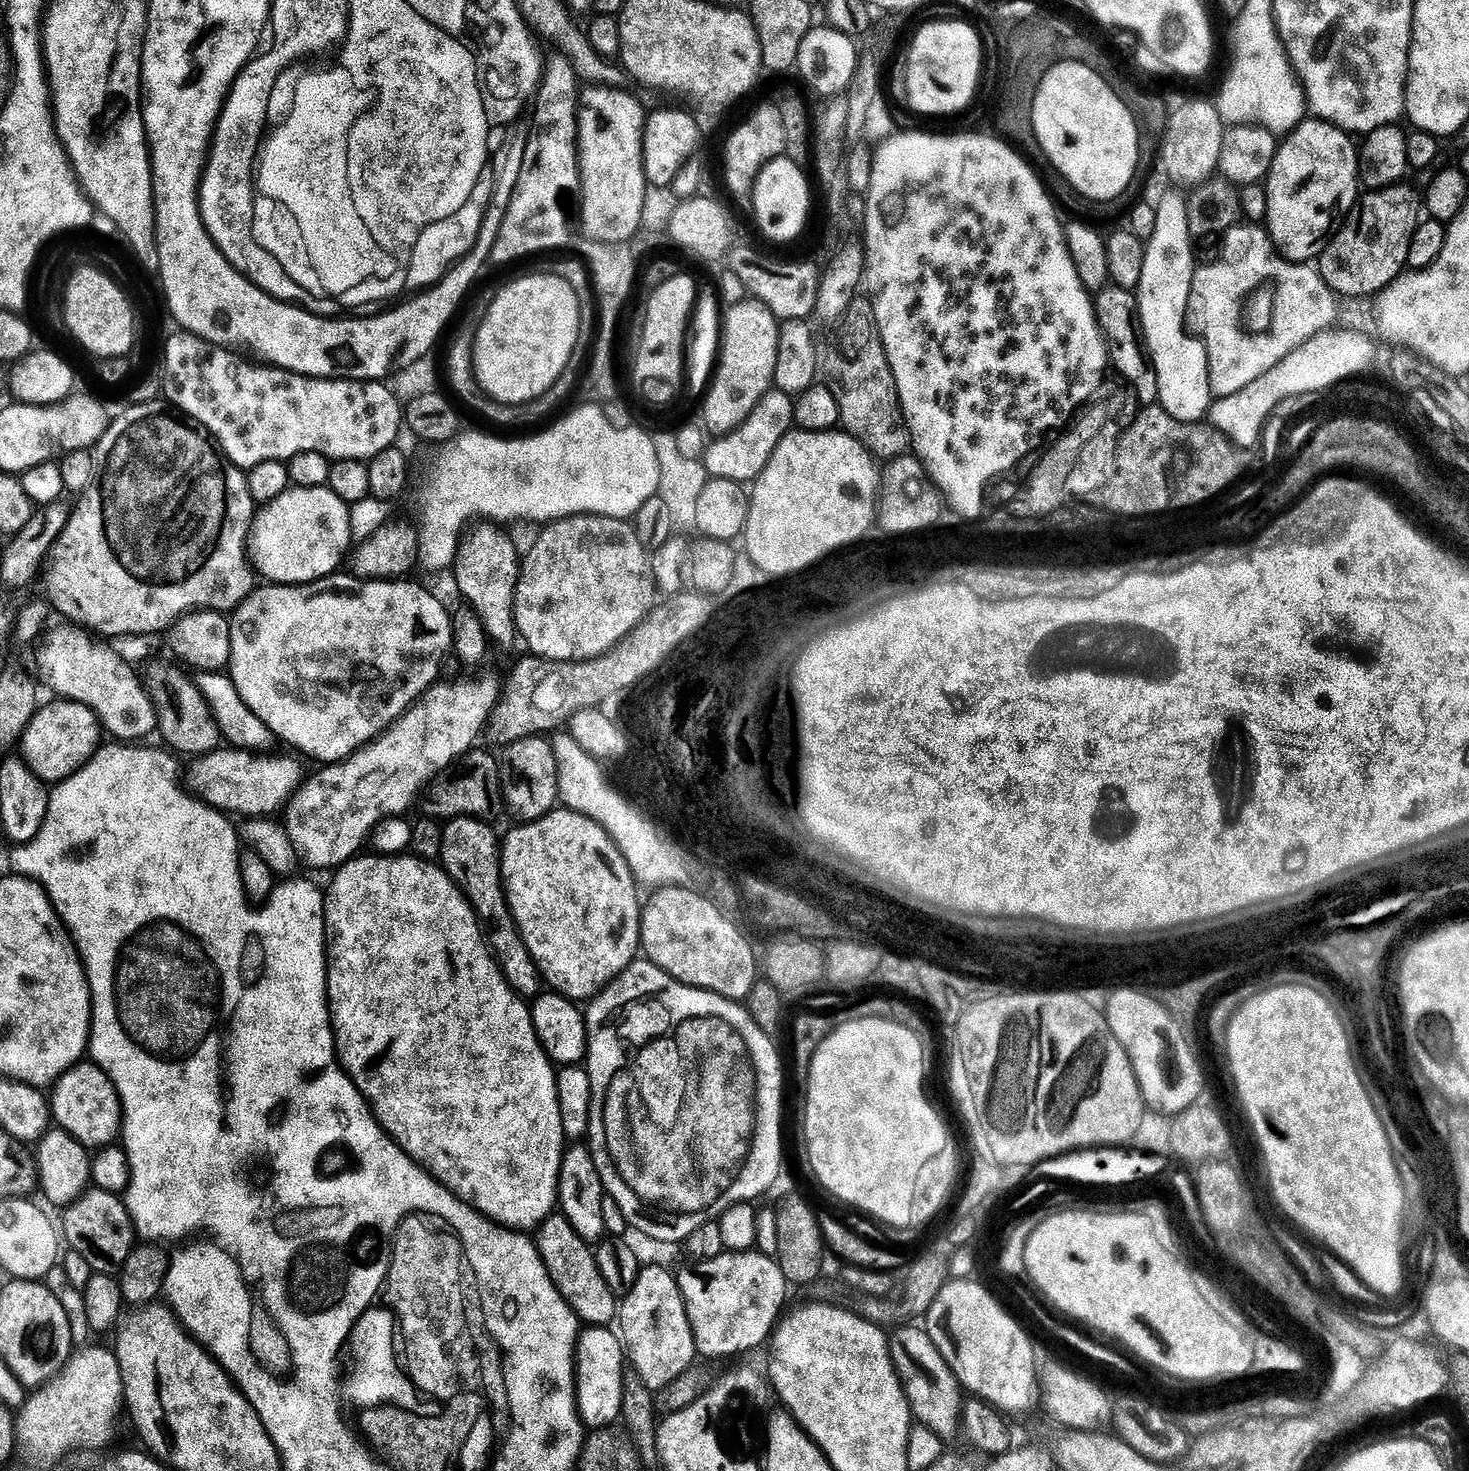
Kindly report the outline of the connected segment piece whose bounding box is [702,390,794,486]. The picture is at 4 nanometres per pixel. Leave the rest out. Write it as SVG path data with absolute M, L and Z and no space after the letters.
M769 390L761 398L760 405L733 432L716 436L713 444L711 441L705 447L702 461L709 477L718 480L735 480L741 486L755 482L770 462L782 438L793 431L793 405L793 397L779 390Z

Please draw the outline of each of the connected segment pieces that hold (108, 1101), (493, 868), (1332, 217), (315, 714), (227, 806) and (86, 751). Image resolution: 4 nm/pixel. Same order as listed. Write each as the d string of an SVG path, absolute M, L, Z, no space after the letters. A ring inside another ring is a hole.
M81 1062L61 1073L50 1092L50 1116L64 1131L89 1150L111 1145L122 1130L120 1098L108 1075L96 1064Z
M458 817L443 825L444 833L440 836L440 860L445 872L456 881L466 893L473 909L485 921L492 923L490 944L509 977L524 975L526 979L537 979L538 969L532 962L528 948L521 940L519 931L510 919L506 897L500 878L500 857L498 855L498 836L492 833L491 823L483 819ZM500 955L500 956L499 956ZM512 975L512 976L511 976Z
M1305 118L1292 132L1283 137L1277 147L1272 168L1266 177L1268 214L1266 232L1271 236L1275 251L1285 260L1312 262L1319 257L1322 245L1336 231L1342 218L1355 206L1362 192L1358 144L1349 133L1335 128L1325 120Z
M333 574L325 580L315 580L309 584L273 584L265 583L252 592L246 602L237 606L230 619L230 662L227 671L242 702L246 704L268 727L271 735L277 740L285 740L297 753L305 752L321 765L339 764L348 759L353 752L373 743L389 726L403 717L412 705L437 683L440 667L444 659L450 656L452 646L452 621L444 604L432 592L427 592L420 584L407 584L407 579L394 580L361 580L355 575L340 576Z
M221 746L216 751L206 753L205 756L191 761L192 769L187 769L186 780L191 791L199 796L205 804L211 808L219 808L225 814L237 812L240 818L271 817L279 813L292 799L293 794L300 789L300 785L306 779L306 771L292 756L263 756L260 750L249 750L247 748L236 748L231 746Z
M61 699L52 703L56 704L37 707L18 745L19 751L24 751L22 759L29 770L45 782L59 782L75 774L87 763L102 737L99 720L85 704Z

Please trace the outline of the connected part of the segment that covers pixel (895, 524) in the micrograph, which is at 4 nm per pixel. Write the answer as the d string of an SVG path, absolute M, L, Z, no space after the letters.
M915 454L887 461L882 472L882 489L878 501L878 528L889 537L907 537L932 528L944 516L946 501L936 483L928 476L924 463Z

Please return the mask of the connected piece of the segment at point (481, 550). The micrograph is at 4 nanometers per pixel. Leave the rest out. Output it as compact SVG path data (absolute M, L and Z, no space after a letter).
M488 522L481 523L476 527L473 527L461 539L456 551L454 565L456 588L464 595L464 600L468 603L465 605L484 624L487 635L495 643L497 640L502 647L508 648L512 643L517 643L518 640L514 598L516 597L516 587L520 577L522 556L519 551L516 553L515 542L500 529L503 527L493 526Z

